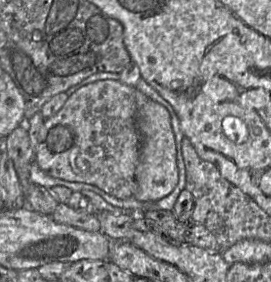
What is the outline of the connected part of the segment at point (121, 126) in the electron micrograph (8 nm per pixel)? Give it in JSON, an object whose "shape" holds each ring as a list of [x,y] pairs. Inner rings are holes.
{"shape":[[[100,80],[89,83],[80,87],[74,93],[72,93],[63,107],[52,117],[46,118],[36,138],[36,147],[34,154],[34,163],[47,175],[70,181],[81,182],[97,186],[109,195],[112,195],[119,199],[127,199],[134,195],[135,191],[135,176],[136,169],[139,161],[140,150],[140,135],[137,128],[138,111],[143,106],[145,101],[149,99],[141,91],[134,86],[129,86],[116,80]]]}

